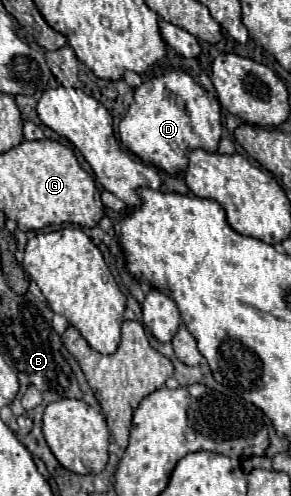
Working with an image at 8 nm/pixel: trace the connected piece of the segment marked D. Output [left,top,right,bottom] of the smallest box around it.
[119,67,221,173]

